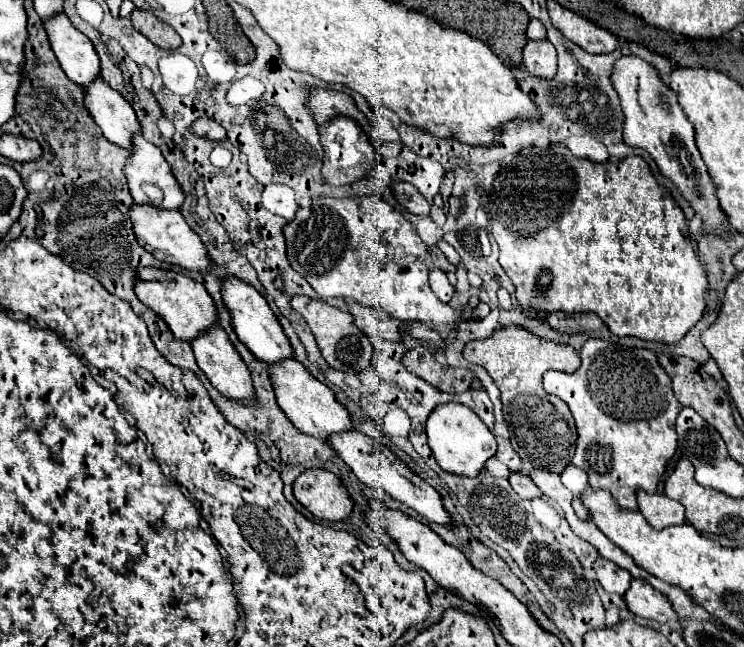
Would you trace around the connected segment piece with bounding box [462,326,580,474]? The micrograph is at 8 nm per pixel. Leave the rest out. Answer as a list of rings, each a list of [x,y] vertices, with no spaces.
[[[508,326],[496,330],[486,340],[468,342],[462,354],[468,362],[486,368],[500,388],[504,420],[512,432],[512,438],[522,438],[522,444],[534,444],[534,454],[538,454],[538,460],[550,460],[550,472],[560,474],[574,456],[576,428],[568,406],[564,408],[564,404],[544,392],[542,376],[546,370],[574,372],[580,366],[578,352],[572,346],[540,340],[520,326]]]

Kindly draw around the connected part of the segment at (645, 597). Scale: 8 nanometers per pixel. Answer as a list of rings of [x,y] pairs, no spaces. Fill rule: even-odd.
[[[634,578],[628,592],[624,594],[624,602],[626,602],[626,608],[640,618],[668,624],[672,630],[680,628],[678,614],[674,612],[670,600],[662,592],[654,590],[646,580]]]

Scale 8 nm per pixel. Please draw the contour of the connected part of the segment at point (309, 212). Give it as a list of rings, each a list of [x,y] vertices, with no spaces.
[[[320,196],[312,206],[298,208],[292,222],[284,226],[290,266],[302,274],[320,298],[346,298],[362,306],[372,306],[400,322],[422,322],[432,326],[457,325],[462,320],[458,310],[440,302],[428,284],[428,250],[416,234],[416,228],[386,200],[378,196],[332,198]]]

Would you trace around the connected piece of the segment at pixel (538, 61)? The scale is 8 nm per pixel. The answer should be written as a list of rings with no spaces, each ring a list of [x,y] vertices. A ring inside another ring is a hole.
[[[548,40],[528,42],[524,46],[524,66],[536,78],[554,78],[556,76],[556,48]]]

